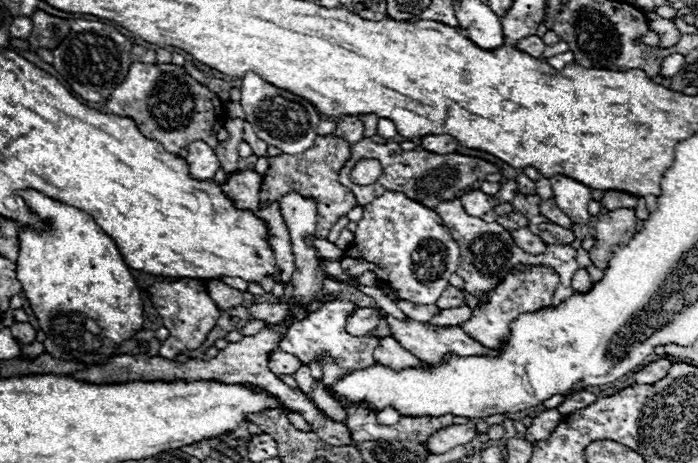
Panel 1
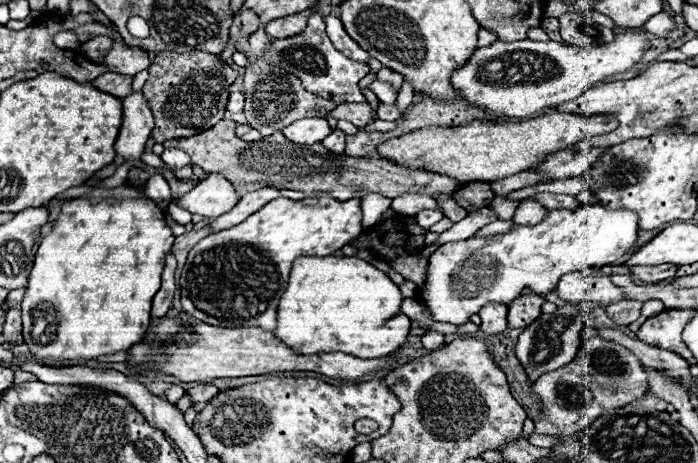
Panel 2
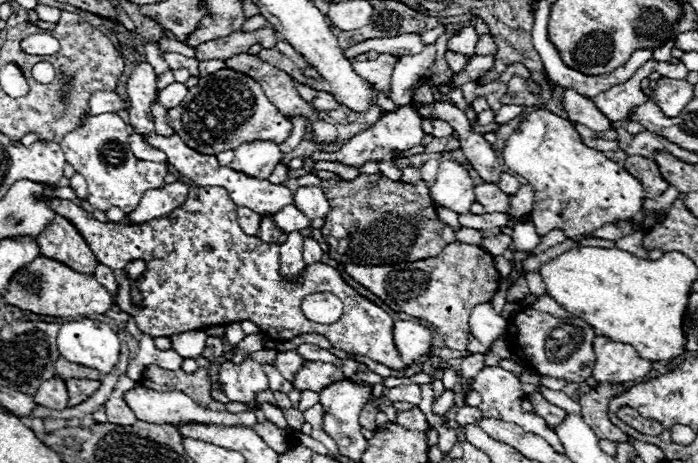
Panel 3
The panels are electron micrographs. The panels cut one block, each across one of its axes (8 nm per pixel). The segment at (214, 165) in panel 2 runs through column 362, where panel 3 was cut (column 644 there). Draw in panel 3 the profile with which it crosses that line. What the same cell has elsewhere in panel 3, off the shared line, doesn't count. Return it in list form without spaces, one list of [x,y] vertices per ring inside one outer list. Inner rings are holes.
[[[628,156],[624,160],[624,168],[642,184],[644,192],[650,196],[660,196],[662,192],[666,192],[668,182],[660,176],[658,166],[654,164],[652,158],[644,158],[644,156]]]

